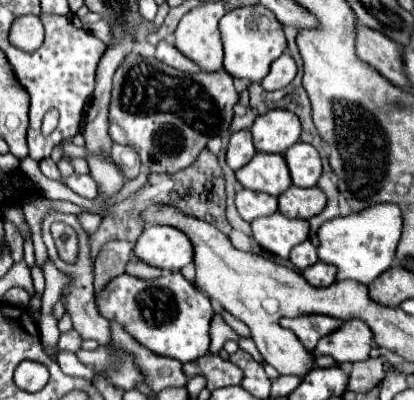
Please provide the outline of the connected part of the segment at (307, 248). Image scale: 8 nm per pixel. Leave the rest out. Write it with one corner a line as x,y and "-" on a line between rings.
306,240
306,242
302,242
300,246
292,248
292,252
290,252
290,262
292,262
300,272
306,270
308,266
316,264
316,262
318,262
316,246
314,246
310,240

